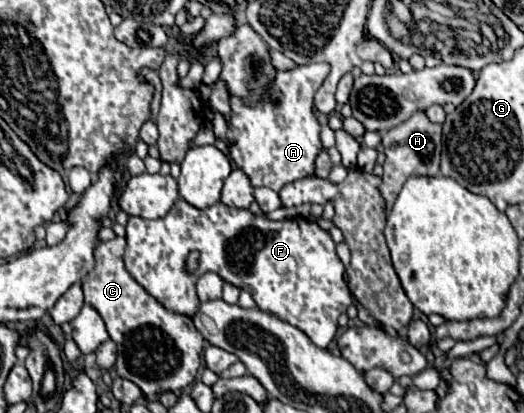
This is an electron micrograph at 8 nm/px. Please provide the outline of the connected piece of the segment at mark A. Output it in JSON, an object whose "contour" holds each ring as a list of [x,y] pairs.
{"contour":[[[311,63],[311,65],[299,65],[291,71],[277,71],[275,83],[269,87],[271,99],[275,99],[277,103],[257,103],[255,107],[247,107],[241,99],[231,97],[231,123],[227,133],[227,141],[231,143],[231,159],[237,163],[237,167],[241,167],[249,175],[253,187],[269,187],[273,191],[279,191],[289,181],[313,175],[315,169],[313,163],[323,145],[319,139],[321,127],[311,109],[313,109],[313,95],[327,77],[327,73],[329,73],[327,63]]]}

